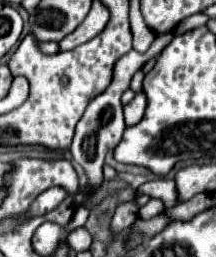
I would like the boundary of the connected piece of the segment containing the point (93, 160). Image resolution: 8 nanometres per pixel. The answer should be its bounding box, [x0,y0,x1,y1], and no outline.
[71,31,173,187]

